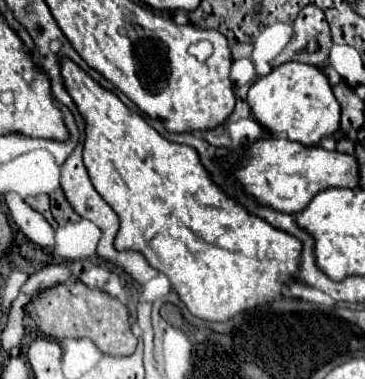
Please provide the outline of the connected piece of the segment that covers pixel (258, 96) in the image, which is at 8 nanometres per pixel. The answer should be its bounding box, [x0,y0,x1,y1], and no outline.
[247,62,341,146]

